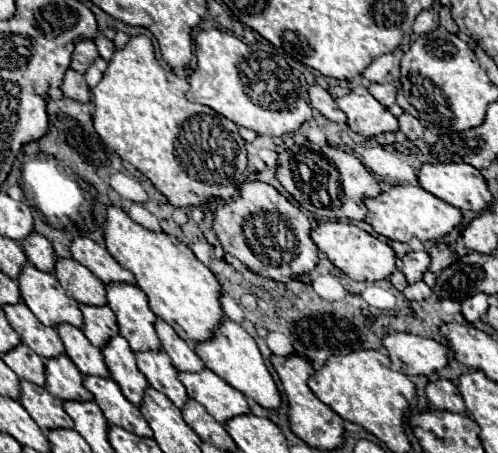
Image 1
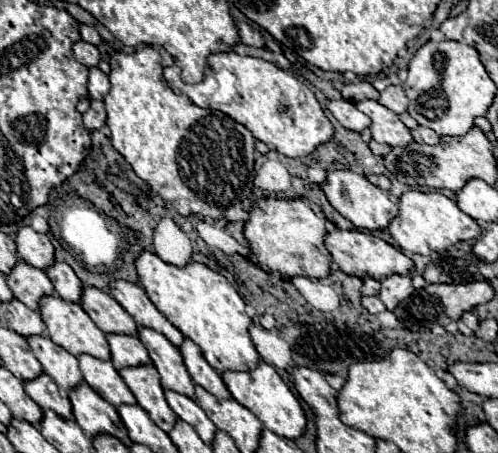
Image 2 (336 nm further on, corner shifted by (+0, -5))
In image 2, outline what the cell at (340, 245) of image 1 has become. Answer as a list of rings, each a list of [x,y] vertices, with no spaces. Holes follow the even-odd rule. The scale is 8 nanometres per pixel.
[[[336,229],[332,233],[326,235],[326,249],[332,255],[332,261],[338,265],[340,271],[344,271],[346,275],[354,275],[354,277],[372,277],[376,281],[386,279],[388,275],[408,275],[410,269],[414,267],[412,259],[408,259],[402,251],[398,251],[396,247],[392,247],[390,243],[386,243],[384,239],[378,239],[370,233],[362,233],[358,229],[350,229],[350,231],[342,231]]]

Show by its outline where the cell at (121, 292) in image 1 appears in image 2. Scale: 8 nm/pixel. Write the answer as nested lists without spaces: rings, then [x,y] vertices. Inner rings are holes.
[[[138,327],[138,339],[144,343],[154,367],[158,369],[162,387],[194,399],[194,383],[186,371],[178,347],[172,345],[160,331],[150,327]]]

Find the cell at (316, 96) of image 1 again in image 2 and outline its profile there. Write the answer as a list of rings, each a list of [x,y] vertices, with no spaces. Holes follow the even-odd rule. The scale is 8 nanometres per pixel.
[[[340,99],[340,101],[328,101],[328,111],[346,127],[346,129],[352,129],[352,131],[364,131],[368,125],[370,125],[370,119],[364,115],[364,113],[360,113],[356,107],[354,107],[354,103],[350,103],[350,101],[344,101],[344,99]]]

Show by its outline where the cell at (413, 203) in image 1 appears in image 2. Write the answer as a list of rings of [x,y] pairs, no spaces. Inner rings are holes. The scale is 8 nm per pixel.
[[[406,191],[406,193],[402,193],[398,207],[400,207],[400,213],[398,213],[398,217],[394,217],[390,221],[388,231],[390,231],[392,239],[396,241],[396,245],[404,251],[428,255],[432,249],[442,251],[458,241],[476,239],[482,233],[478,223],[472,217],[468,217],[466,213],[462,213],[458,209],[458,205],[442,193]]]

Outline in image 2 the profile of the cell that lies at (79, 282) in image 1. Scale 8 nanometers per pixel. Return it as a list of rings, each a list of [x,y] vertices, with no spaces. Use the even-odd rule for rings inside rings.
[[[82,287],[80,305],[104,333],[134,335],[138,329],[136,321],[126,313],[126,309],[122,309],[122,305],[112,295],[96,287]]]

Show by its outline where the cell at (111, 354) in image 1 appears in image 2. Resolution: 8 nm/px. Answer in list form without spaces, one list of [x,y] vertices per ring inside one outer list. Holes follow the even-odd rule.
[[[136,365],[124,367],[118,371],[128,389],[134,393],[138,405],[150,415],[150,419],[162,429],[170,431],[176,423],[174,411],[168,407],[164,399],[164,389],[160,385],[160,377],[154,365]]]

